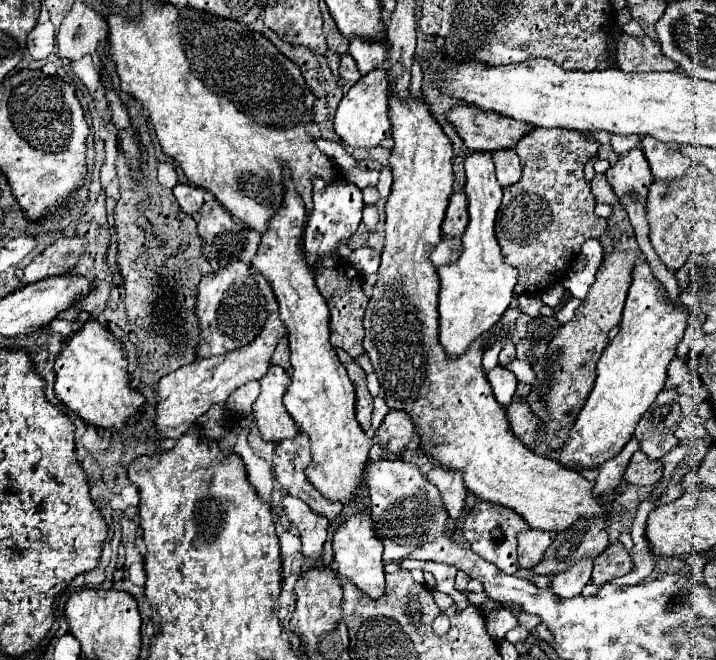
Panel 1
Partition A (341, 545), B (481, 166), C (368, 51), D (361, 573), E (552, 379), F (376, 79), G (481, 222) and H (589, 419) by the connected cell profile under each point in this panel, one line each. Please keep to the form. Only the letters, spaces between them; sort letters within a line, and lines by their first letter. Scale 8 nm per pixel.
A D
B G
C
E
F
H

